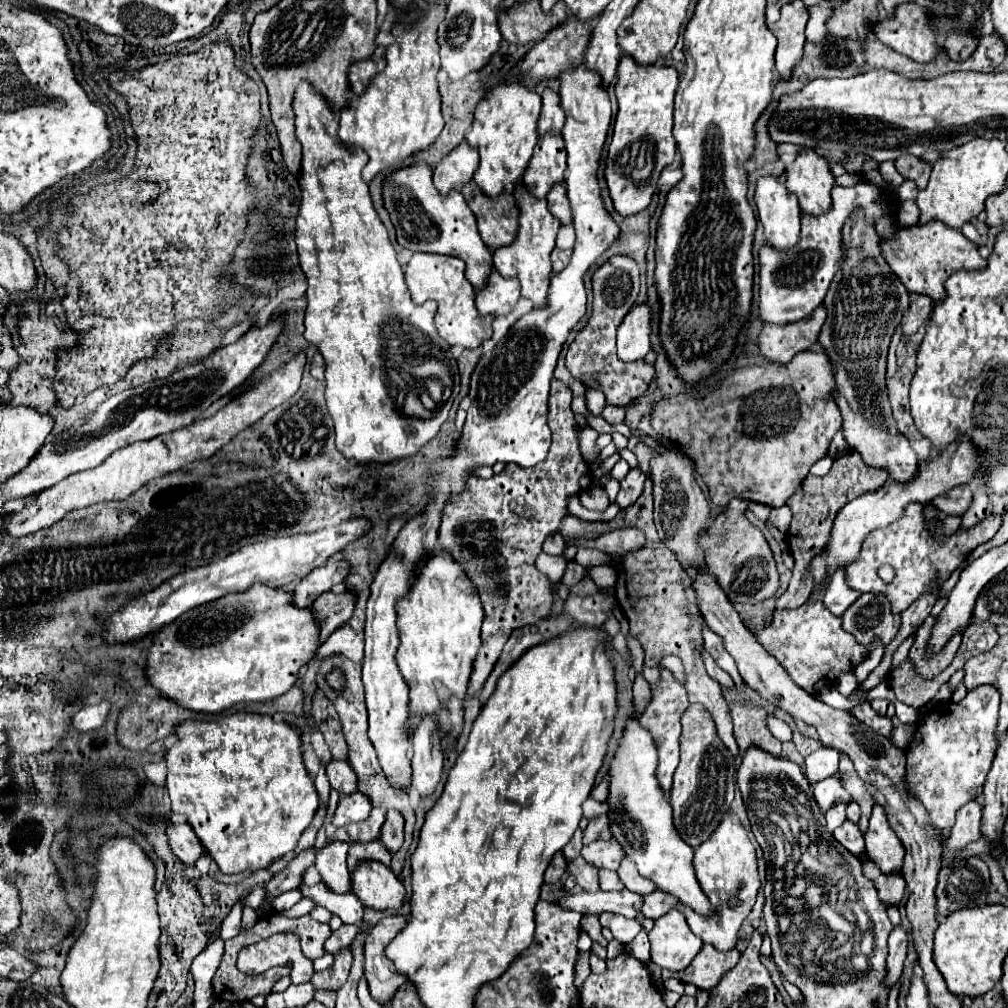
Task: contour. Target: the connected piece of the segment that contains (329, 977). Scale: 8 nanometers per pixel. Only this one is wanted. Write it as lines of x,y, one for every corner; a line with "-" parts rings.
345,946
345,948
341,948
341,950
335,954
333,966
329,966
327,970
319,970
319,972
313,974
311,984
313,984
315,988
323,988
323,990
339,990
339,988
345,984
345,978
347,978
347,974
349,974
351,962
353,962
351,948

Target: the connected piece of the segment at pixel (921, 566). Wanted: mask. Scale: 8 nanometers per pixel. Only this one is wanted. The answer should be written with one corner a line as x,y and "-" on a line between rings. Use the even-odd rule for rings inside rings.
919,502
905,506
901,518
891,522
887,528
873,530
873,534
869,534
869,538
865,538
865,542
861,544
861,552
859,552
857,560
853,560
849,566
845,566
845,582
863,594
865,592
883,594
885,598
889,598
893,614
901,614
921,594
933,590
933,586
937,586
937,582
945,582
959,568
959,564
967,558
967,554
971,554
979,544
983,544
995,536
995,532
1001,528
1001,522
1003,522
999,514
989,514
985,520
981,520
973,528
969,528
969,530
959,528
945,542
937,542
925,526
923,508
925,508
925,504
919,504
-
881,564
889,564
895,568
897,574
895,574
893,582
887,584
879,578
877,570

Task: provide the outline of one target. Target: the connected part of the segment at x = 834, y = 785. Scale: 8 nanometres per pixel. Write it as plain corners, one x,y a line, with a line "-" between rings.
837,776
813,784
813,794
823,812
827,812
837,802
851,802
851,796
845,792
845,788
841,788
841,780

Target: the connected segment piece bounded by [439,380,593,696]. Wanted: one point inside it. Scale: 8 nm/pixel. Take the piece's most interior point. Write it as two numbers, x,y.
495,528

